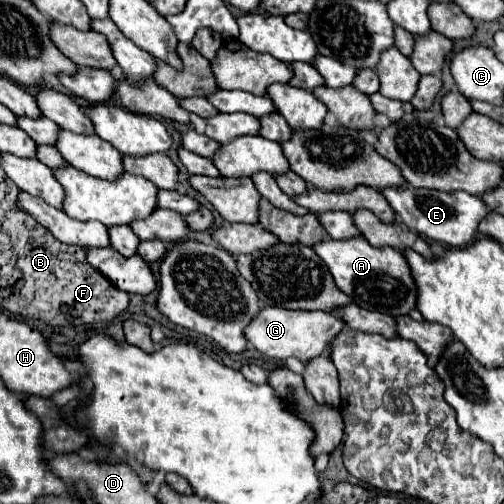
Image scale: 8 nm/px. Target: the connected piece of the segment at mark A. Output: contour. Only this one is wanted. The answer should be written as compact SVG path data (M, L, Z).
M350 237L342 241L322 239L312 249L328 265L336 287L344 291L358 307L382 311L392 317L406 315L414 309L416 285L410 275L410 267L400 251L392 247L372 247L364 237Z

